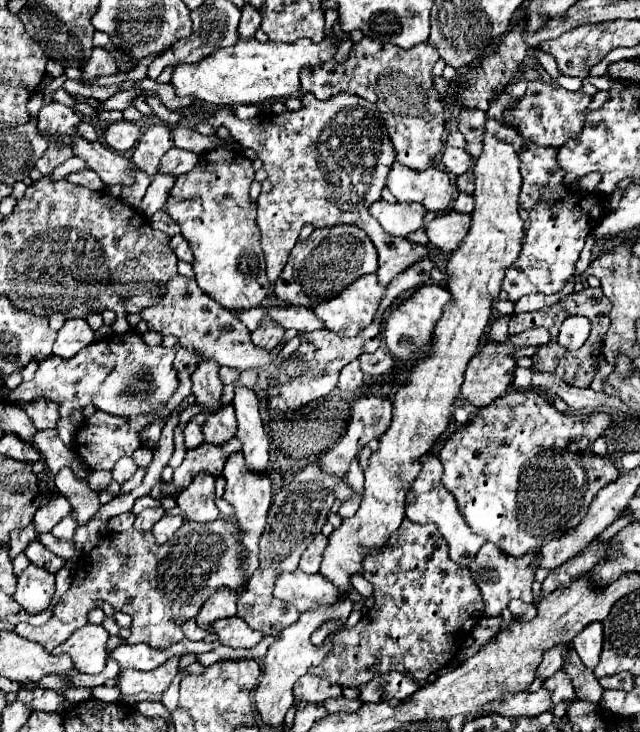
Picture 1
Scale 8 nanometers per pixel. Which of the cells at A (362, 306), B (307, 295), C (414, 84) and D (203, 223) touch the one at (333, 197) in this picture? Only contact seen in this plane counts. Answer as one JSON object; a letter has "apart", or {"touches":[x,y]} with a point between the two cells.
{"A":{"touches":[379,280]},"B":{"touches":[364,231]},"C":{"touches":[366,101]},"D":{"touches":[261,245]}}

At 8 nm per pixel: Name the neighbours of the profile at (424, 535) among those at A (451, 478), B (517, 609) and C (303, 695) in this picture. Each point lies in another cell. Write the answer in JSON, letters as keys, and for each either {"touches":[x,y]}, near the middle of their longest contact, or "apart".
{"A":"apart","B":"apart","C":{"touches":[325,678]}}

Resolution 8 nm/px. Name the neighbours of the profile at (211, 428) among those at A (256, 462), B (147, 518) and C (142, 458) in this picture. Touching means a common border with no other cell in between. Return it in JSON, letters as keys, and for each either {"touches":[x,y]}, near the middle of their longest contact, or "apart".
{"A":{"touches":[235,417]},"B":"apart","C":"apart"}

